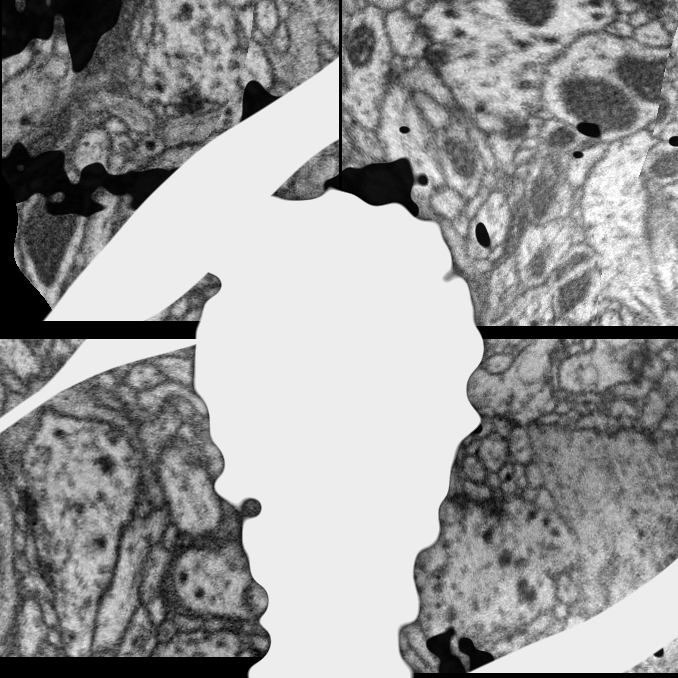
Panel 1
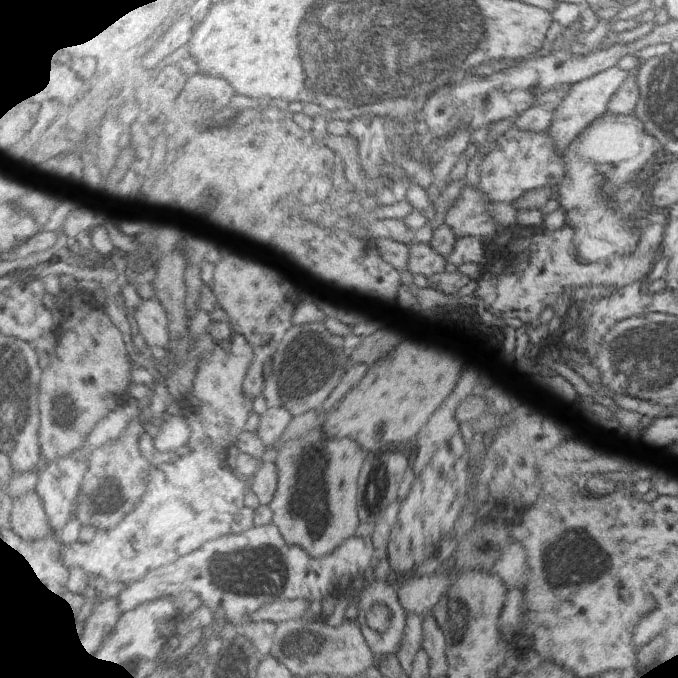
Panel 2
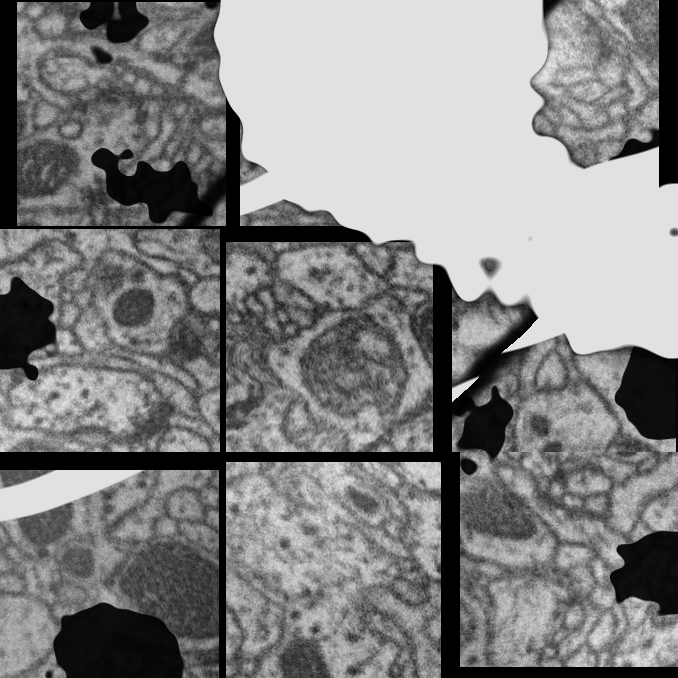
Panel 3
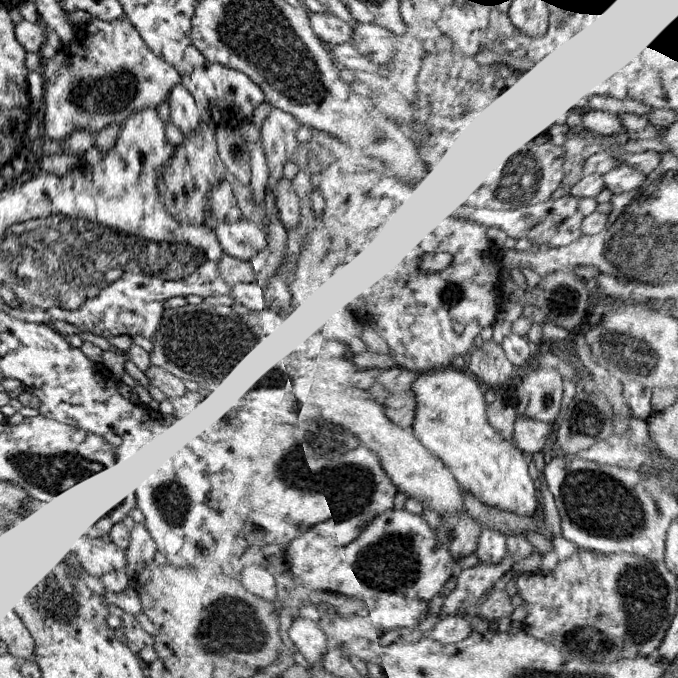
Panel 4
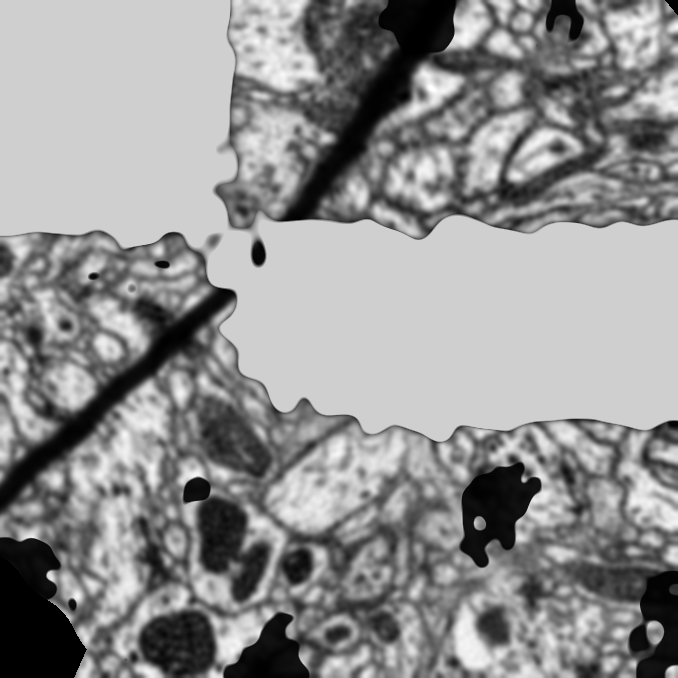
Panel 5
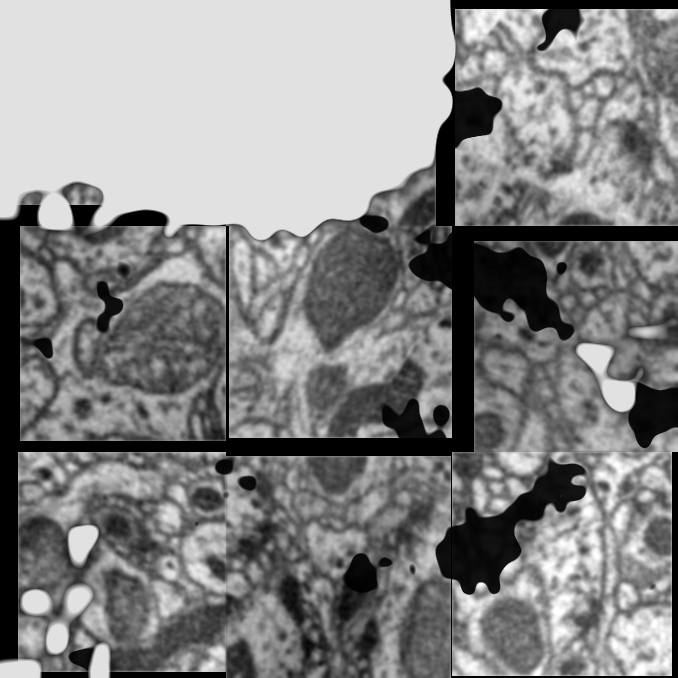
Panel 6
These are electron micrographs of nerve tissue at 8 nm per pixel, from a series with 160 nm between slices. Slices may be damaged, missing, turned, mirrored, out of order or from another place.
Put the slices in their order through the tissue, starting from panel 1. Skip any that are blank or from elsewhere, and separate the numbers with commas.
1, 5, 2, 3, 6, 4

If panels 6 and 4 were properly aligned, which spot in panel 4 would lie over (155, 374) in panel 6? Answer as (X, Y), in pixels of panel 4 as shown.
(66, 285)

